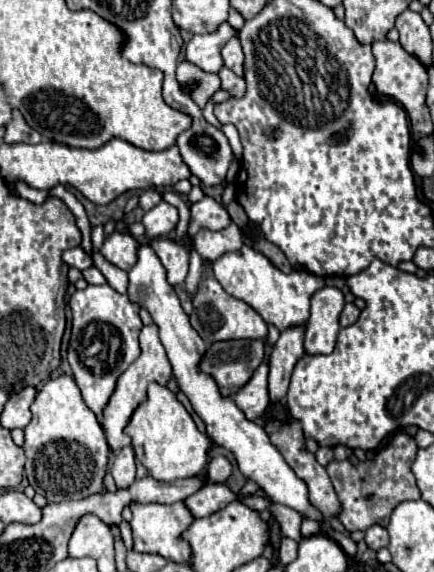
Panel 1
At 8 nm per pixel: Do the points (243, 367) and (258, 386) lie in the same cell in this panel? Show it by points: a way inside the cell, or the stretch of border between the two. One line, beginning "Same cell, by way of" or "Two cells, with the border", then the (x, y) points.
Two cells, with the border (232, 397), (234, 394), (239, 393), (244, 386), (248, 385), (258, 366), (266, 361)

